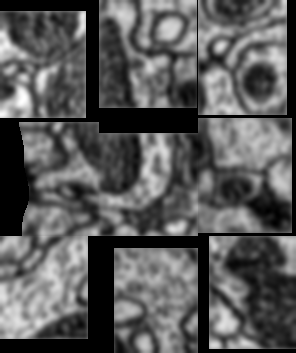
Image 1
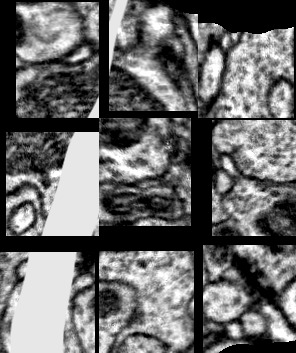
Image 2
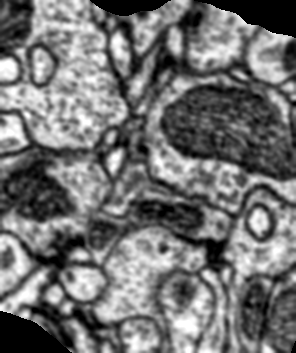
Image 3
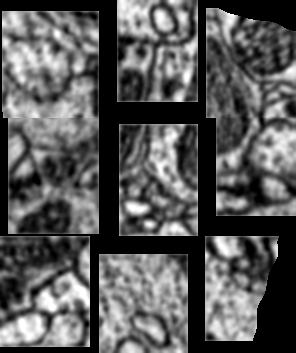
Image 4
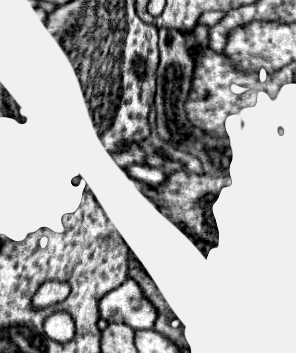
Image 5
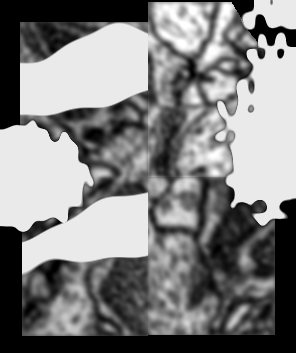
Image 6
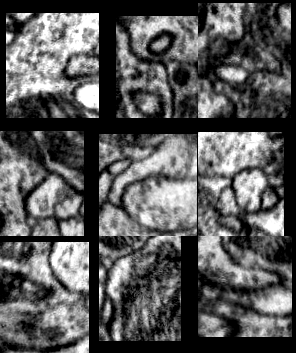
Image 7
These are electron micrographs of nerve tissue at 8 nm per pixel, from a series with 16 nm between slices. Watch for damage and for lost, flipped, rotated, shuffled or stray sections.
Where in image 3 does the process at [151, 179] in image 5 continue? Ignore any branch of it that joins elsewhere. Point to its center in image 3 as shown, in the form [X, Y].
[112, 163]

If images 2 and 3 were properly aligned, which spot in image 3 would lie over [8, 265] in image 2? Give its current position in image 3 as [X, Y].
[242, 272]

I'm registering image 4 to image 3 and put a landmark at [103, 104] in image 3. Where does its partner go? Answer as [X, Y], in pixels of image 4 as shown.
[144, 258]

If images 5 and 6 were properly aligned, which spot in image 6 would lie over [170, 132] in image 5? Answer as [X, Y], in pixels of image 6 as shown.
[157, 170]

